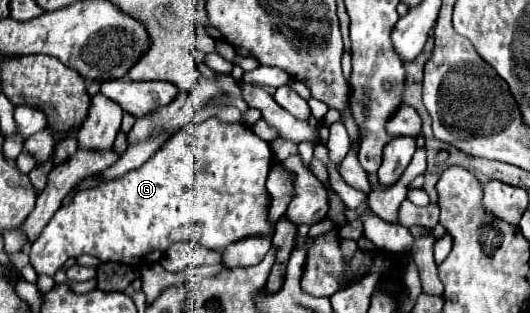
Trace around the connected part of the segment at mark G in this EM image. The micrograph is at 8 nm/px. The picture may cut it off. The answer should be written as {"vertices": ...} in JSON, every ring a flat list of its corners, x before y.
{"vertices":[[208,118,204,124,188,124,188,128,170,136,140,168,130,170,112,182,79,192,70,204,60,206,48,226,44,226,40,236,32,242,30,262,36,272,50,276,68,258,80,254,96,256,102,262,120,262,142,268,158,262,176,242,194,240,204,248,218,250,250,234,268,234,268,196,264,182,272,166,272,156,270,144,258,138,250,126,238,122,228,124,218,118]]}

